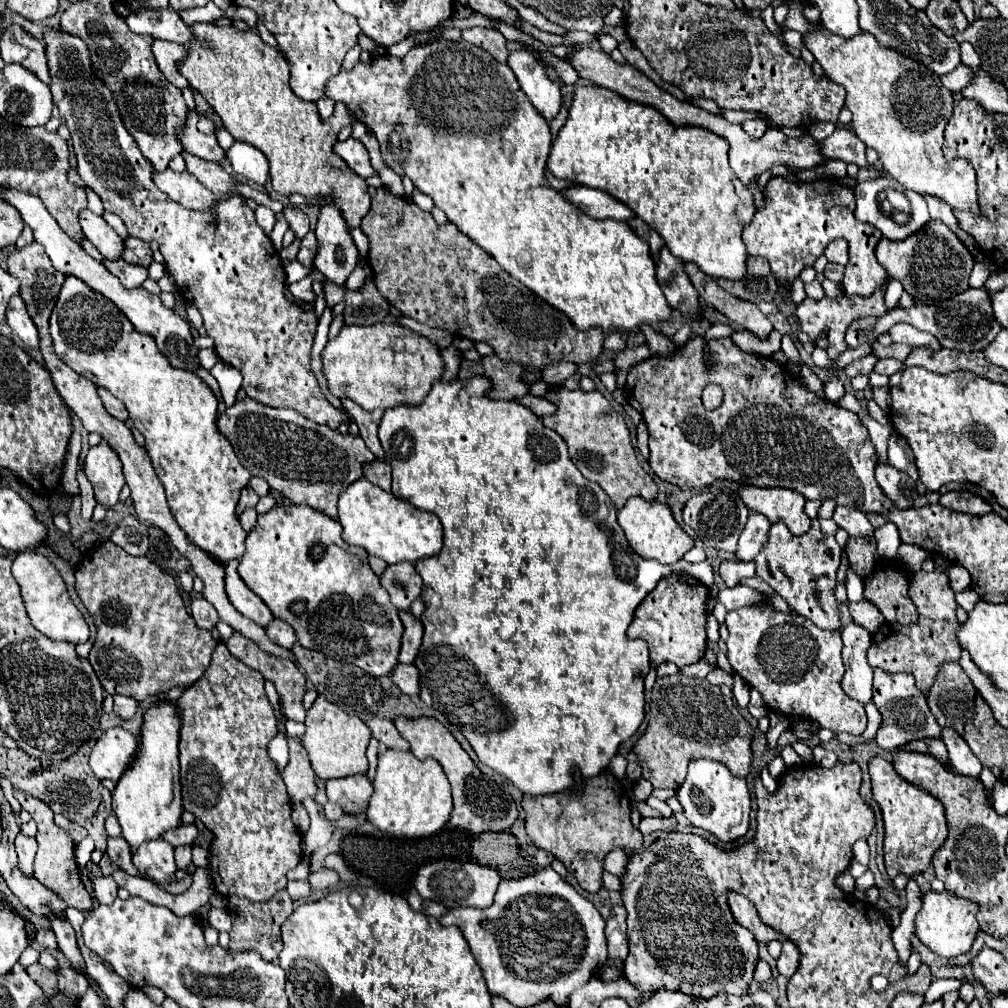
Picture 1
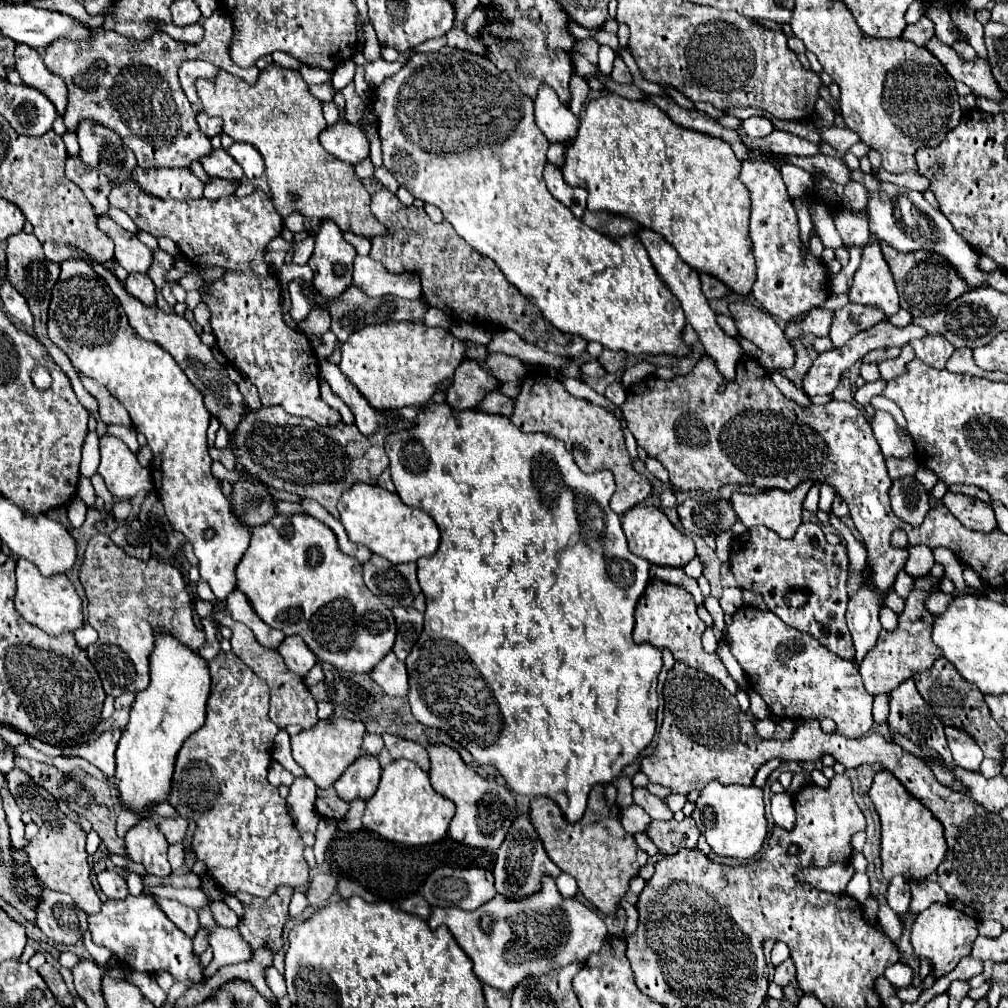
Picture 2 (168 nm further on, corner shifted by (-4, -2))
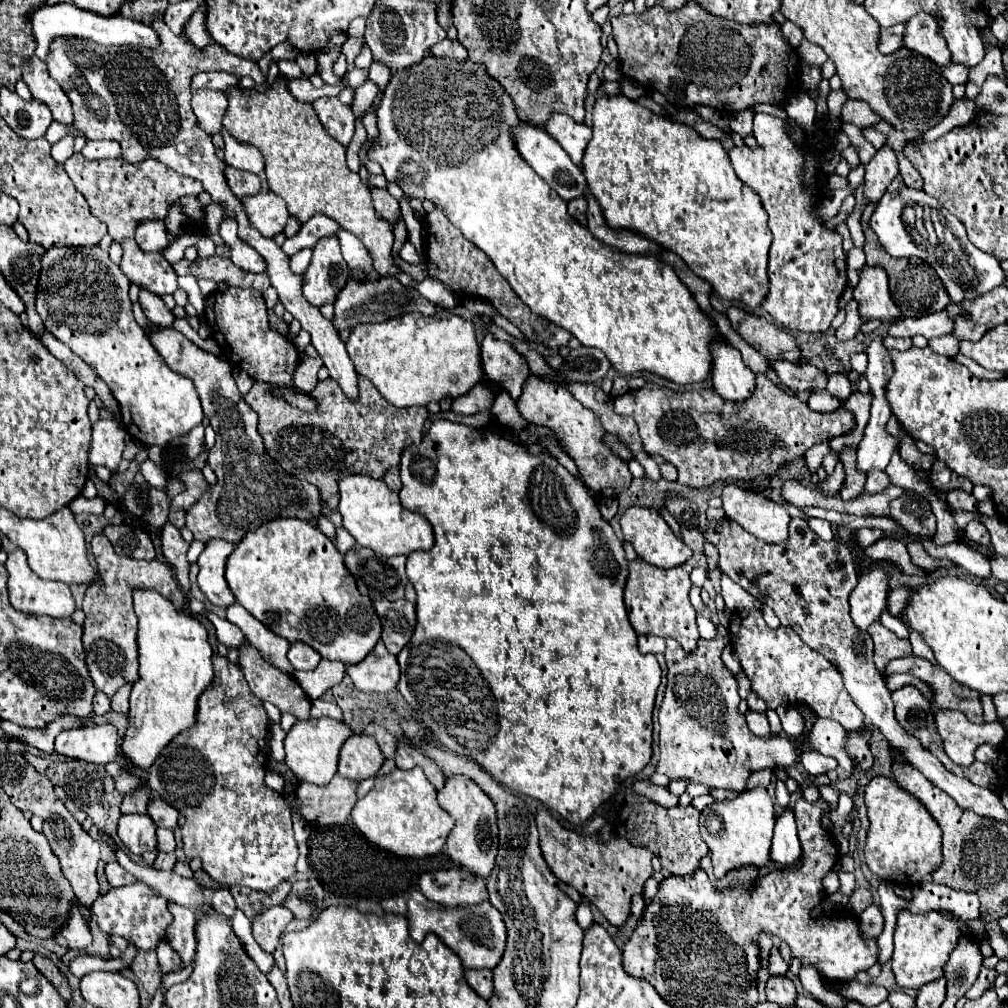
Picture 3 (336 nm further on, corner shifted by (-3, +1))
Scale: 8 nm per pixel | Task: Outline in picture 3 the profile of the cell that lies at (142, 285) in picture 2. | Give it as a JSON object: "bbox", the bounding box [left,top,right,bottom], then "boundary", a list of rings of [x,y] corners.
{"bbox":[140,291,174,327],"boundary":[[[140,291],[140,305],[142,305],[144,315],[152,323],[156,323],[158,327],[172,327],[172,321],[174,321],[172,311],[164,305],[164,301],[158,295],[150,291]]]}

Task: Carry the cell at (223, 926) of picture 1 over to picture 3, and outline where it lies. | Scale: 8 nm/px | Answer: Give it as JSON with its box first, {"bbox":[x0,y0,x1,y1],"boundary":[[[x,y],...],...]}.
{"bbox":[212,887,236,919],"boundary":[[[220,887],[220,889],[214,891],[212,905],[216,907],[216,911],[220,911],[222,915],[226,915],[228,919],[232,919],[234,913],[236,913],[236,903],[234,903],[234,897],[230,895],[228,887]]]}

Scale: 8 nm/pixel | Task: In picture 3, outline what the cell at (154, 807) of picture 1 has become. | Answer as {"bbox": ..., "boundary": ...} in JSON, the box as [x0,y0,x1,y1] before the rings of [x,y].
{"bbox":[122,589,212,769],"boundary":[[[134,589],[134,609],[138,615],[138,653],[140,653],[140,679],[132,685],[130,693],[130,725],[122,743],[124,757],[138,769],[148,769],[172,737],[186,731],[196,721],[198,695],[210,685],[212,673],[212,645],[208,643],[206,627],[188,611],[178,611],[164,595],[154,589]]]}

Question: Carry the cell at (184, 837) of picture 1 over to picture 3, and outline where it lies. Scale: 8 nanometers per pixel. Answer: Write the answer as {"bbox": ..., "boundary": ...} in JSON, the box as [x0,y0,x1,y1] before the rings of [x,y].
{"bbox":[148,795,178,829],"boundary":[[[158,795],[150,799],[150,803],[148,803],[148,815],[156,823],[156,827],[174,829],[176,823],[178,823],[178,811],[172,805],[168,805],[164,799],[160,799]]]}

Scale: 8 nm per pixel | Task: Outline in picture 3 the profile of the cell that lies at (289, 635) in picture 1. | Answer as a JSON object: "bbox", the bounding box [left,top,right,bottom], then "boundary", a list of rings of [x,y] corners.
{"bbox":[288,643,320,671],"boundary":[[[292,643],[290,651],[288,651],[288,659],[294,669],[312,671],[312,669],[316,669],[320,655],[312,647],[308,647],[306,643]]]}

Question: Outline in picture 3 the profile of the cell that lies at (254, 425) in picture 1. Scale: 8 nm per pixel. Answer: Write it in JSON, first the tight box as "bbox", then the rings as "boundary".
{"bbox":[244,377,428,509],"boundary":[[[330,377],[318,381],[310,393],[318,401],[314,411],[302,411],[286,403],[286,399],[274,399],[262,383],[254,383],[244,399],[260,415],[258,431],[264,437],[268,455],[286,473],[316,485],[330,509],[338,509],[338,481],[342,477],[364,473],[382,479],[390,467],[400,465],[406,447],[416,447],[422,441],[420,431],[428,417],[426,407],[398,409],[374,391],[370,379],[358,379],[358,399],[350,399]]]}

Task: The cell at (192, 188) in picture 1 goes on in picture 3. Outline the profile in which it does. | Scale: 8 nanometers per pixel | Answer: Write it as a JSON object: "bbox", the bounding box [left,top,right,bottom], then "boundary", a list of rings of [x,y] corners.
{"bbox":[64,153,202,241],"boundary":[[[74,153],[64,163],[68,177],[76,189],[86,197],[90,211],[108,227],[108,235],[114,241],[134,237],[134,229],[142,221],[162,221],[168,207],[186,195],[198,195],[202,185],[190,177],[182,177],[158,159],[144,159],[142,163],[126,163],[120,159],[88,161],[80,153]]]}

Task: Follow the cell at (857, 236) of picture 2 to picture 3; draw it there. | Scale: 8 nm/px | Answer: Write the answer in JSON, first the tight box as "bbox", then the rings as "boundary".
{"bbox":[864,145,898,203],"boundary":[[[882,145],[874,159],[866,165],[866,189],[864,195],[868,203],[876,203],[890,181],[898,175],[898,157],[890,145]]]}

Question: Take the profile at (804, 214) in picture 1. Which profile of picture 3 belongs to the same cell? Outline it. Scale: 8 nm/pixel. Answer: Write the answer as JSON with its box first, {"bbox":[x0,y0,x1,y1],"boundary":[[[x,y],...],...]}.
{"bbox":[854,265,900,323],"boundary":[[[866,265],[860,275],[860,283],[854,289],[854,299],[858,301],[858,311],[862,319],[880,319],[882,323],[892,323],[900,317],[888,291],[888,277],[882,267]]]}

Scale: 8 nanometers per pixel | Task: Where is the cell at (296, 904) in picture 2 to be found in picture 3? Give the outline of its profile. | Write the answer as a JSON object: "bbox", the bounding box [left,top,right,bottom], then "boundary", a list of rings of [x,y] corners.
{"bbox":[250,905,292,953],"boundary":[[[278,905],[278,907],[270,907],[266,911],[262,911],[254,921],[250,921],[252,927],[252,935],[256,939],[256,943],[266,951],[266,953],[274,953],[278,939],[284,931],[284,927],[292,921],[292,913]]]}

